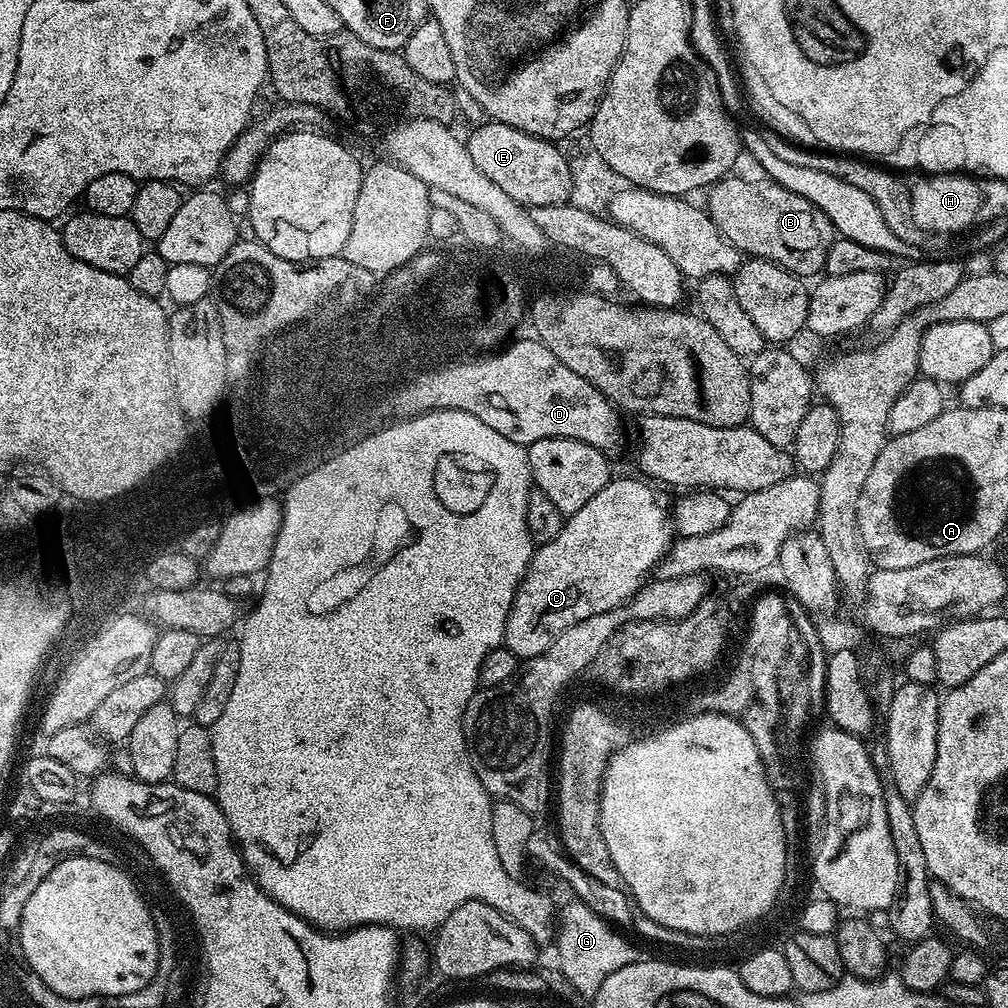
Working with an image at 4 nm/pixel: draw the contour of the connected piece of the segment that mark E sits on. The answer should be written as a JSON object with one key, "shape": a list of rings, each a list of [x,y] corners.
{"shape":[[[480,122],[473,128],[476,129],[466,136],[470,159],[482,174],[486,174],[486,178],[490,178],[490,182],[497,184],[505,194],[510,194],[514,202],[528,210],[569,203],[572,182],[568,158],[563,151],[560,153],[556,149],[559,147],[553,141],[495,122]]]}

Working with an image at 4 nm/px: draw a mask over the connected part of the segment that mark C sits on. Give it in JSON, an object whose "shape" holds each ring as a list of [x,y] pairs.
{"shape":[[[619,478],[609,480],[606,487],[598,490],[598,494],[594,494],[594,498],[590,498],[590,502],[586,502],[586,506],[582,506],[582,510],[578,510],[573,516],[565,519],[558,538],[539,545],[533,551],[532,561],[528,563],[524,580],[520,583],[520,589],[516,592],[510,614],[506,618],[506,630],[504,631],[503,647],[512,651],[521,661],[527,662],[533,660],[536,656],[541,656],[554,642],[554,638],[558,638],[558,634],[562,634],[562,630],[570,630],[570,626],[574,626],[586,618],[594,618],[594,614],[606,614],[607,612],[614,611],[615,608],[627,604],[636,595],[639,588],[644,587],[649,579],[648,572],[655,573],[660,561],[668,555],[668,549],[674,543],[674,525],[669,505],[664,505],[663,498],[652,489],[655,487],[651,483],[645,482],[643,479],[640,480],[619,480]]]}

